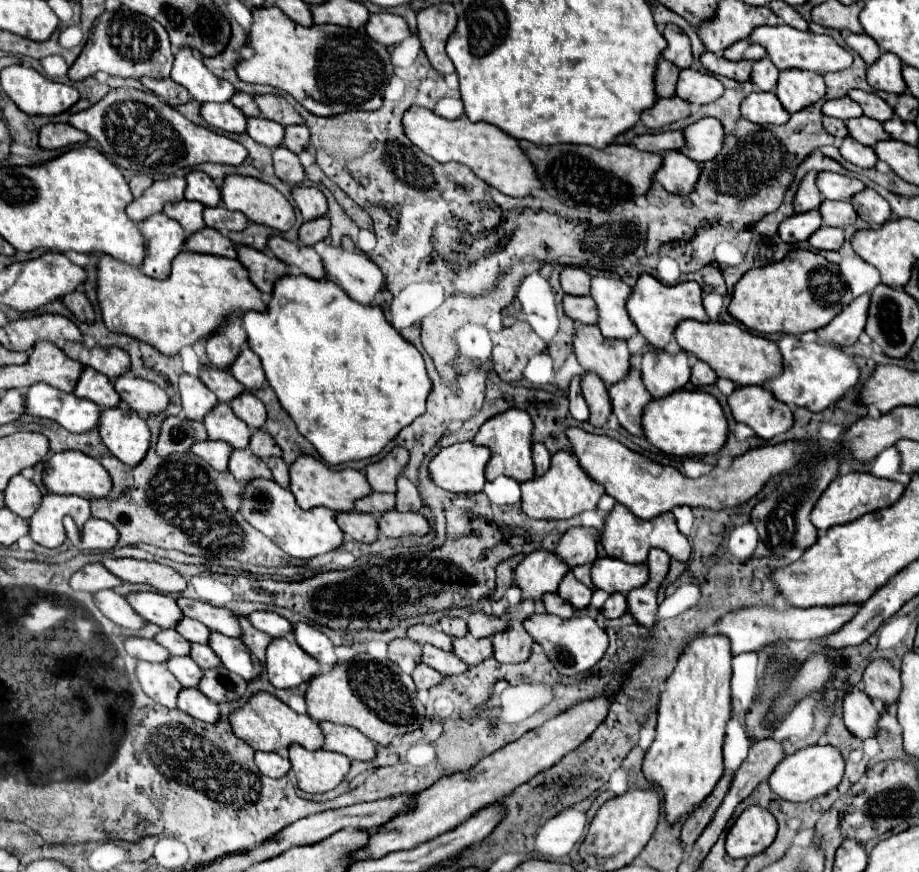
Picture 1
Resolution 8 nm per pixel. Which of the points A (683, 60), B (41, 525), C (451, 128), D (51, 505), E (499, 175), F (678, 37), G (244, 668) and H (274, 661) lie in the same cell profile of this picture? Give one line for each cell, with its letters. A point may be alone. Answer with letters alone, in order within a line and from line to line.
A F
B D
C E
G
H

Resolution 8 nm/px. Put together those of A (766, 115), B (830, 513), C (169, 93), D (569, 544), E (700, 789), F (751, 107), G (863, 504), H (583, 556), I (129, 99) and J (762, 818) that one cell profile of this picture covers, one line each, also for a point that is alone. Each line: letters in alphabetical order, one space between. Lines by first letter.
A F
B G
C
D H
E
I
J

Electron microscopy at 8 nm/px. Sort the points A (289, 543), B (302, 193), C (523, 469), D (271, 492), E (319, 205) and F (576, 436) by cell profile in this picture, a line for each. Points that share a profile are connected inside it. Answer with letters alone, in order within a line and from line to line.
A D
B E
C
F

